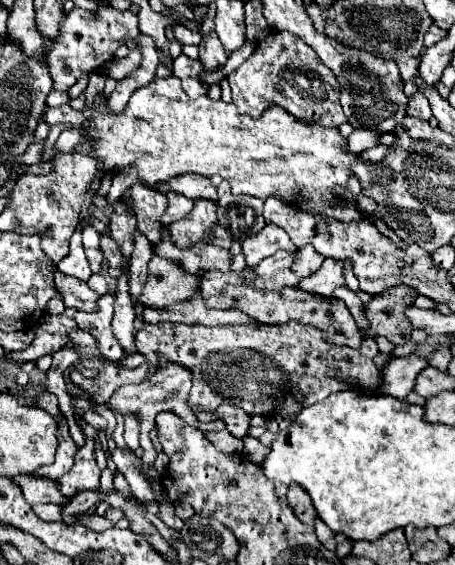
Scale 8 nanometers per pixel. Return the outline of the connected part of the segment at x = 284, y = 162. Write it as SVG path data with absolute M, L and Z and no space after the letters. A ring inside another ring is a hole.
M169 76L165 80L155 78L149 86L137 88L129 98L127 108L117 116L109 116L105 112L105 98L97 100L95 108L87 112L73 110L71 106L57 106L57 108L47 108L47 112L43 114L43 120L51 126L59 122L81 126L85 118L93 118L93 124L89 126L89 134L97 138L93 142L93 148L97 152L97 158L103 162L103 168L113 170L113 166L117 166L119 170L123 170L129 164L135 164L139 180L147 182L149 186L171 180L173 176L185 174L185 172L201 174L207 178L221 176L223 180L231 184L235 194L251 194L261 200L275 196L281 202L293 204L295 208L303 212L325 214L341 222L371 222L371 224L381 222L379 216L375 214L377 202L373 198L367 198L363 192L359 192L357 200L353 200L353 192L347 186L349 178L355 178L351 166L365 164L371 170L375 162L365 160L361 152L359 154L349 152L347 138L339 132L337 126L325 128L321 124L307 124L287 114L287 110L283 110L281 106L275 106L275 104L269 106L267 110L263 110L259 118L253 118L249 114L237 114L237 108L233 104L225 104L223 100L211 100L209 96L201 96L197 100L189 98L185 90L181 88L181 80L177 76ZM335 186L345 188L343 196L339 198L335 196L333 192Z

